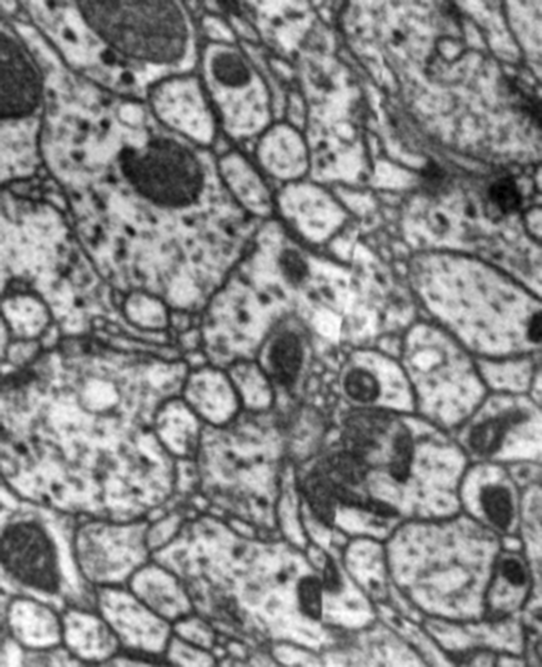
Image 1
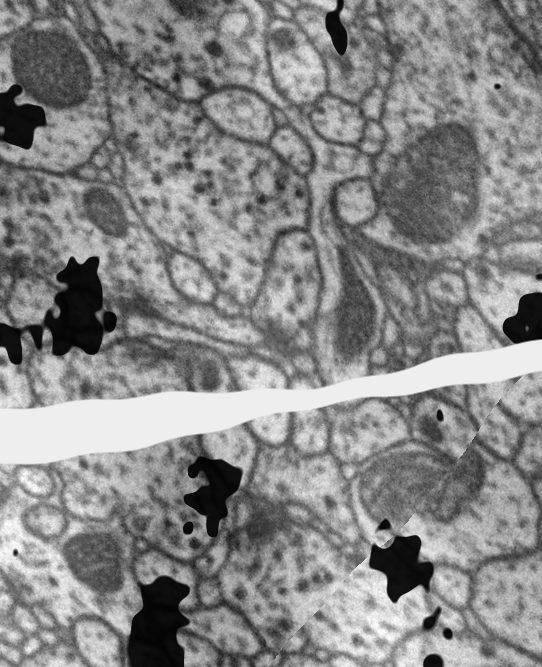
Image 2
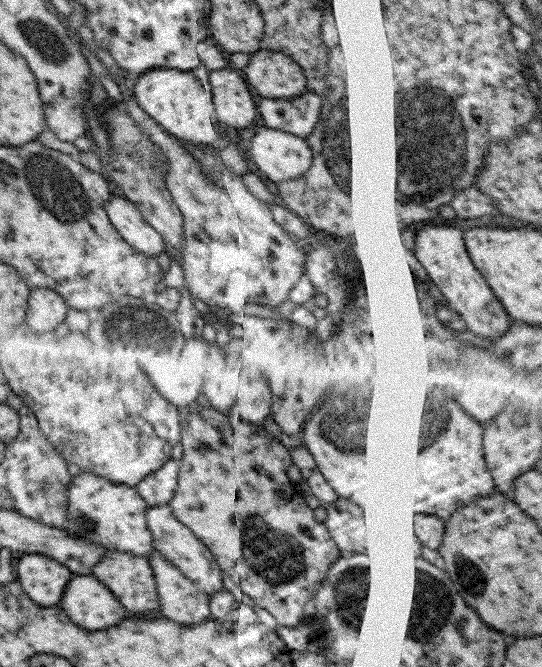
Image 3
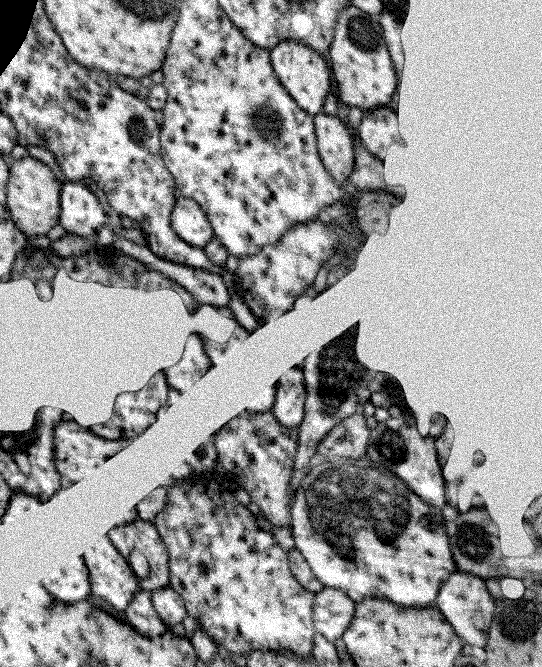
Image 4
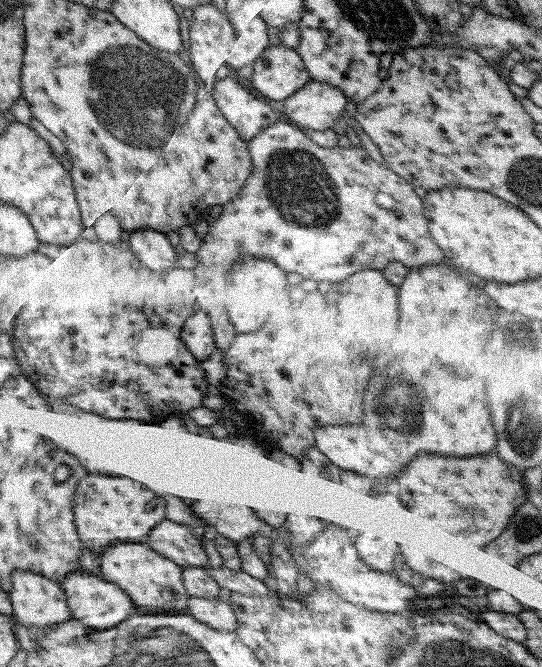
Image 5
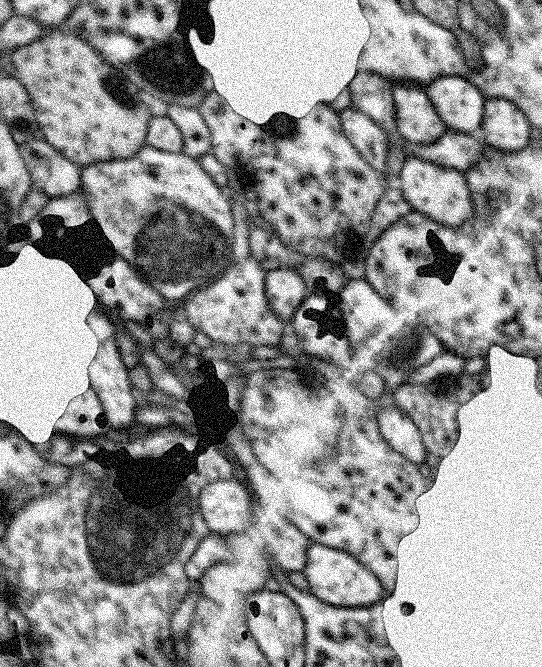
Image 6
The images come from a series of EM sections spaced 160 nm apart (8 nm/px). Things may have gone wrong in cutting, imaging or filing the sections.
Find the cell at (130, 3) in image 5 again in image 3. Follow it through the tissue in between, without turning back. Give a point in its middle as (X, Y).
(176, 101)

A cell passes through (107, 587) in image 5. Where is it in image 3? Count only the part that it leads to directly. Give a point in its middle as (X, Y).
(90, 606)

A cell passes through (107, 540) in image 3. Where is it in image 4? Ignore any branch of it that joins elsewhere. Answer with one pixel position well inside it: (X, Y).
(83, 458)

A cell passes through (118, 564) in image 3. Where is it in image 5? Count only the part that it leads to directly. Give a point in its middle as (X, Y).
(153, 579)

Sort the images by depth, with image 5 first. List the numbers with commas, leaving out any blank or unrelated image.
5, 1, 4, 2, 6, 3

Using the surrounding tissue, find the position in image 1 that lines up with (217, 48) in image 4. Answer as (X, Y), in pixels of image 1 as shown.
(88, 118)

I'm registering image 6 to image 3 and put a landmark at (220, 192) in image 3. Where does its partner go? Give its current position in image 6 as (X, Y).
(311, 482)

